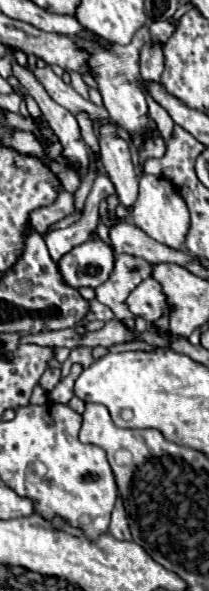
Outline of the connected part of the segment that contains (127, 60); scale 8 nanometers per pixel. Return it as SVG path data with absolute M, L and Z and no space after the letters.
M143 26L131 40L131 44L127 46L113 46L113 50L105 50L103 46L89 46L89 42L81 42L85 46L85 50L93 50L93 62L97 62L97 84L99 84L99 92L103 96L103 104L109 112L109 116L113 118L115 124L119 124L129 136L133 138L141 138L141 148L139 148L139 164L143 164L149 158L163 158L165 154L165 140L163 136L151 136L157 130L155 120L149 116L149 108L147 108L147 100L143 90L137 86L137 82L133 82L133 78L139 78L139 50L145 42L149 42L149 30L147 26Z

